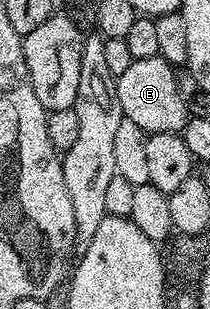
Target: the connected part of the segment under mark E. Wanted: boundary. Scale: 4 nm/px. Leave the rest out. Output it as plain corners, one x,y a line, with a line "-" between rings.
164,58
149,60
132,60
126,72
121,72
115,78
117,100
123,109
123,116
139,124
144,132
160,134
169,132
177,134
187,126
189,117
189,102
179,91
179,82
175,79
176,67
171,66

